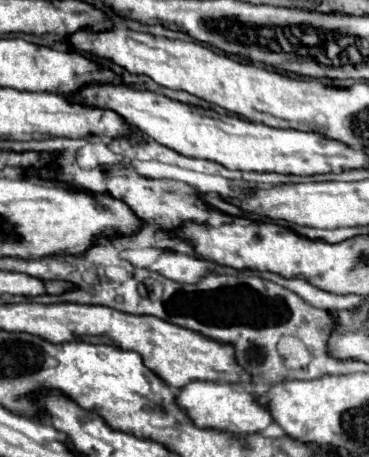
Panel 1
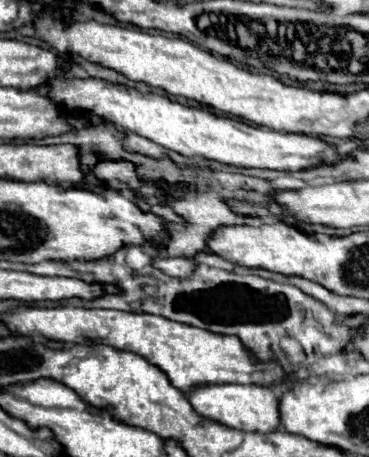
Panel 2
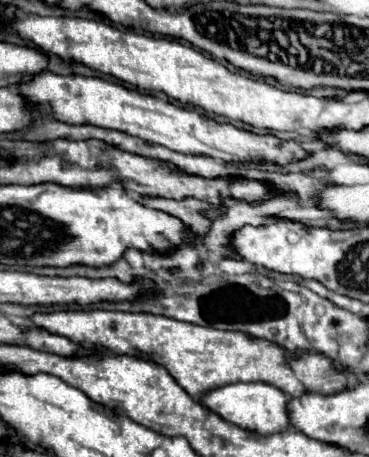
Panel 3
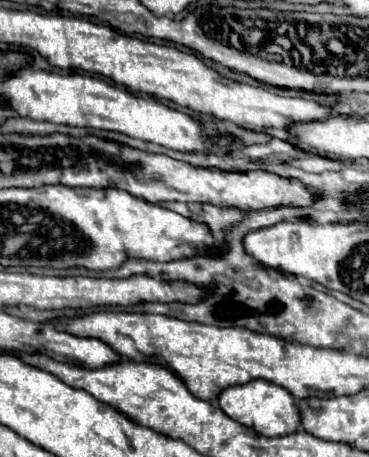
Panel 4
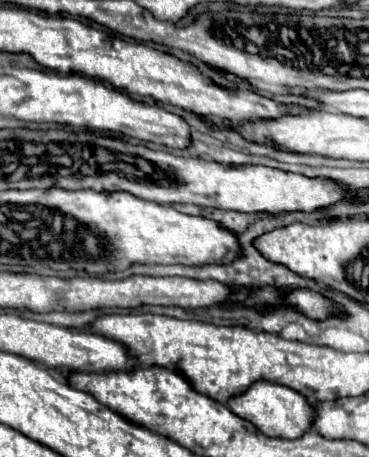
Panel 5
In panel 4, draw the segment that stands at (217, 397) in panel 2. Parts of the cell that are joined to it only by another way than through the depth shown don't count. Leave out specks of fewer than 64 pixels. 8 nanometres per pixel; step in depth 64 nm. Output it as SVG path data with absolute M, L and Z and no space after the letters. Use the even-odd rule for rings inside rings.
M252 380L242 386L230 386L218 394L218 406L224 410L226 416L232 420L254 428L262 436L284 436L292 434L300 426L300 412L296 408L296 402L292 394L272 382L266 380Z

